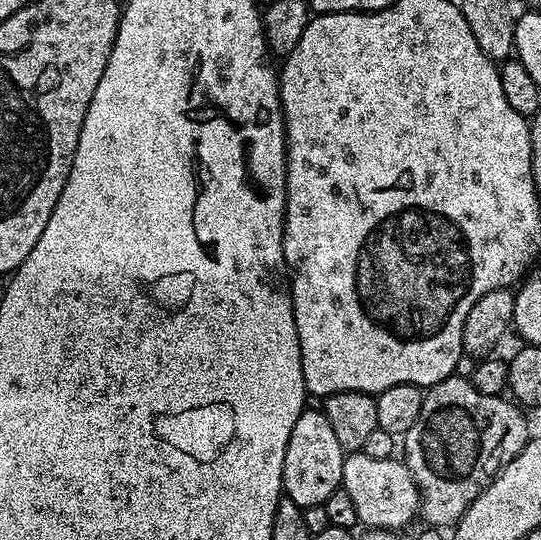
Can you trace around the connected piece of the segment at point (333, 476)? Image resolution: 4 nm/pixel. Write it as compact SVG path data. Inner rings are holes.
M304 409L303 414L297 416L297 424L293 424L293 432L289 436L289 448L285 448L283 469L283 488L286 497L304 508L322 506L334 490L340 489L345 457L345 452L341 444L337 444L337 436L322 409L311 409Z

